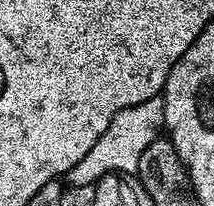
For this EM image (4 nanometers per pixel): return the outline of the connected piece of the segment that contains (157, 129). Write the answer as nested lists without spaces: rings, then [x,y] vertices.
[[[159,95],[152,99],[144,99],[144,103],[136,103],[136,107],[128,107],[117,113],[112,123],[108,123],[108,131],[104,131],[104,135],[96,139],[96,147],[92,147],[92,151],[88,151],[88,155],[84,155],[84,159],[80,159],[76,167],[72,167],[68,181],[74,185],[93,187],[101,177],[137,174],[140,155],[144,155],[148,143],[159,140],[163,132],[166,124],[165,102],[165,96]]]

